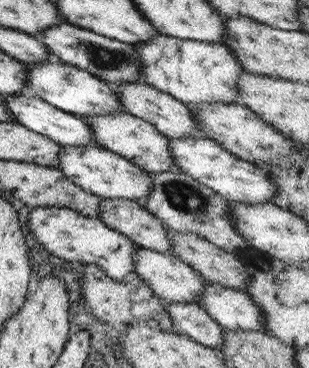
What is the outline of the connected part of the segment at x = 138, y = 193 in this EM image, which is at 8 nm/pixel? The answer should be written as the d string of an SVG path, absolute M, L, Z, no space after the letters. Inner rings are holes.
M61 145L54 168L70 182L101 198L122 198L140 203L147 198L152 184L152 174L147 170L98 146Z

